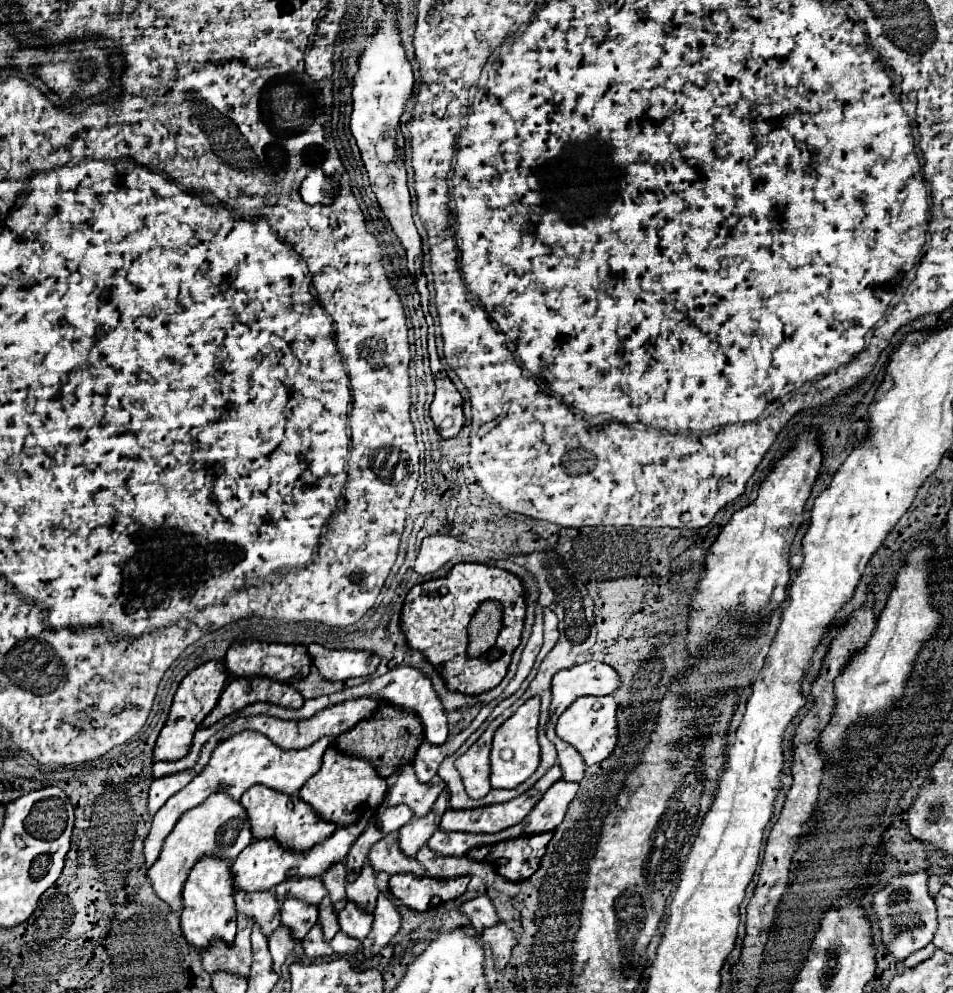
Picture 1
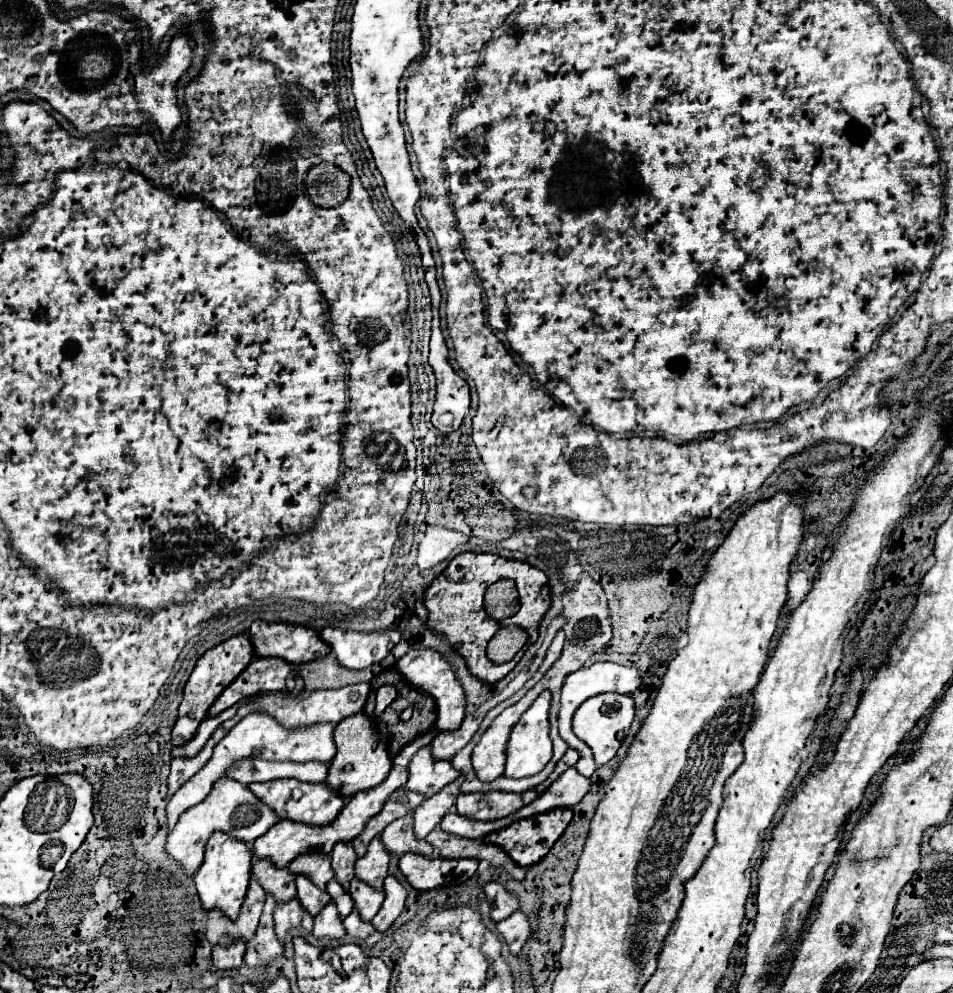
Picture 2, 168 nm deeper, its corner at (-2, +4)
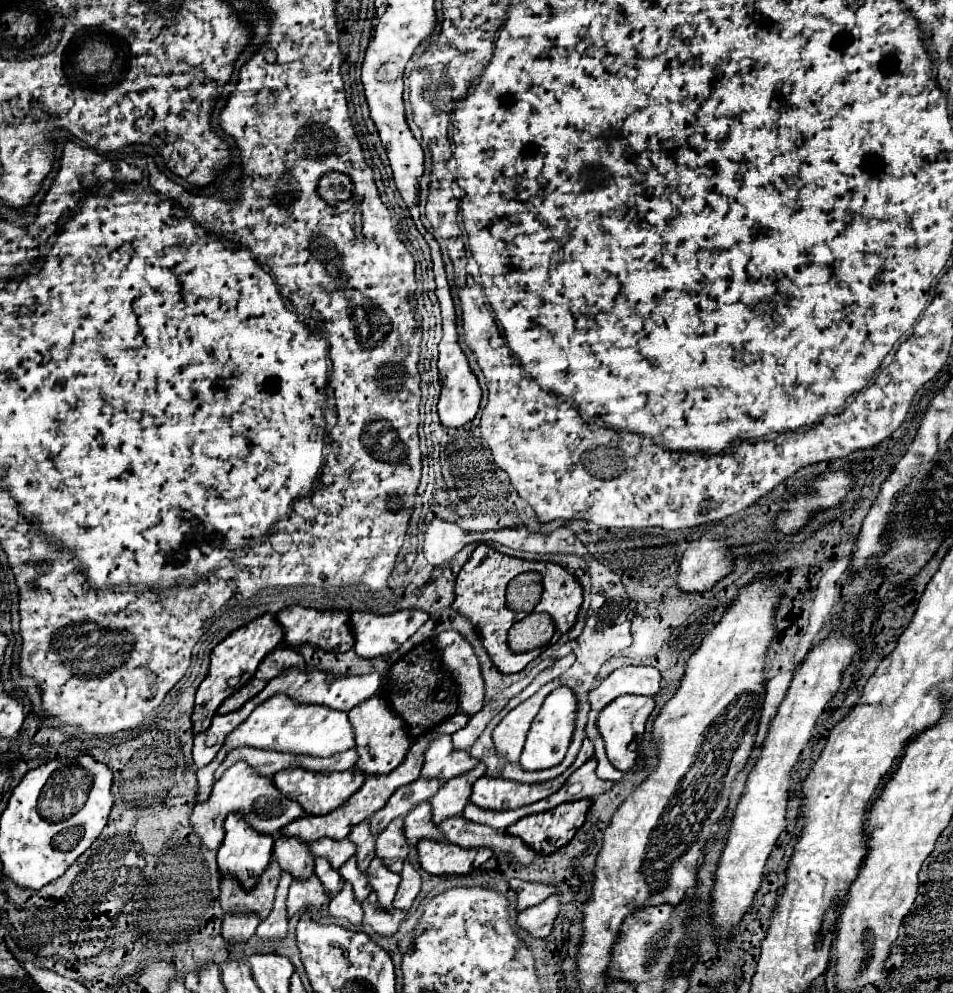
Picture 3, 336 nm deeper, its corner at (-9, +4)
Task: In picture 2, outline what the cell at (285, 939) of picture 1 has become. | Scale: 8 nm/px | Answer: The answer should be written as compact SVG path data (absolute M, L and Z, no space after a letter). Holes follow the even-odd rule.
M289 900L287 904L277 904L275 908L275 934L283 942L285 934L299 926L303 920L305 908L299 904L299 900Z

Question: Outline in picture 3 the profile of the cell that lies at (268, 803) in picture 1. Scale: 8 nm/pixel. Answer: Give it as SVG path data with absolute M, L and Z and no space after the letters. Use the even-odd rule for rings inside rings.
M288 768L278 772L274 778L274 786L290 800L298 802L302 806L302 810L306 814L314 814L314 816L322 816L322 814L330 814L336 808L340 808L352 794L356 794L360 790L360 786L364 784L364 776L360 772L330 772L330 774L314 774L302 768Z

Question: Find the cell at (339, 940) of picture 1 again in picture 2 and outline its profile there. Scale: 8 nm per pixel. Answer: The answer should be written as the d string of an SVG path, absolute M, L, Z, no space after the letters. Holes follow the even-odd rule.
M353 910L353 912L343 920L343 924L345 924L347 934L349 934L351 938L363 938L363 940L365 940L369 934L373 934L373 932L375 932L373 924L371 924L371 922L361 920L359 912L355 912L355 910Z

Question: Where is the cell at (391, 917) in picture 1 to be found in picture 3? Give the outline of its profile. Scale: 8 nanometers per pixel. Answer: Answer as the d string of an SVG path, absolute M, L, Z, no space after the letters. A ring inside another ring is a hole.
M410 862L404 864L400 876L402 876L402 880L400 880L396 898L394 898L394 902L392 902L392 908L394 908L394 910L408 912L410 906L412 906L412 902L414 902L414 898L416 898L418 892L420 892L420 882L422 882L422 878L420 878L420 874L410 866Z

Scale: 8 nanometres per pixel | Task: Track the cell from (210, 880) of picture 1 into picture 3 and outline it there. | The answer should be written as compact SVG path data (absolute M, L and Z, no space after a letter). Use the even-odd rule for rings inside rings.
M230 814L224 822L224 830L226 830L226 836L224 836L224 842L218 850L218 872L220 872L220 878L226 878L226 876L234 876L240 886L250 892L254 890L254 884L258 882L260 874L266 870L268 862L270 862L270 848L272 848L272 836L268 834L258 834L258 832L252 832L252 828L242 820L240 814Z

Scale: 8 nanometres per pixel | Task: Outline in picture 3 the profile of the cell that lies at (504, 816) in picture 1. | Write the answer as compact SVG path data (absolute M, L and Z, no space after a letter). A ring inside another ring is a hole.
M586 738L574 764L554 780L548 780L542 784L514 784L512 780L486 780L486 776L482 776L472 788L470 802L478 808L486 808L486 810L494 810L494 812L516 810L516 808L528 806L532 802L548 798L552 792L560 790L562 784L568 780L568 776L576 768L580 768L586 760L590 760L592 756L594 756L594 746Z

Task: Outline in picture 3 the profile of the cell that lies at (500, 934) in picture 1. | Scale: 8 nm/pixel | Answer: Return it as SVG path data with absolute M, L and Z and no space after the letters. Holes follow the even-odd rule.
M550 896L544 904L536 904L518 914L516 924L534 938L546 938L552 932L552 922L558 916L558 898Z

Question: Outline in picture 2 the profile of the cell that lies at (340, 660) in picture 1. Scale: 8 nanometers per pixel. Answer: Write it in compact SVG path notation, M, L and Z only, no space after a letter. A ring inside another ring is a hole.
M341 628L321 630L321 638L331 646L337 660L353 670L363 670L383 660L391 648L401 640L399 630L383 632L353 632Z

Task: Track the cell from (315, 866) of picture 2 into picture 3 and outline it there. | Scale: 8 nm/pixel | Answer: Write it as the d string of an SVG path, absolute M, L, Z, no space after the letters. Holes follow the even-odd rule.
M344 838L344 840L316 840L316 842L310 842L310 854L312 856L322 856L330 862L330 866L334 870L340 870L340 866L350 858L354 856L354 846Z

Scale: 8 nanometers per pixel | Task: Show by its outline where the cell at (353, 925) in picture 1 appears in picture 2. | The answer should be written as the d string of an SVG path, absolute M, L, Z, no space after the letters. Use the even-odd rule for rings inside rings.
M359 878L351 880L349 892L355 900L355 908L361 912L363 920L367 920L367 922L377 914L377 910L381 908L381 904L385 900L385 892L371 888L369 884L363 884L363 880L359 880Z

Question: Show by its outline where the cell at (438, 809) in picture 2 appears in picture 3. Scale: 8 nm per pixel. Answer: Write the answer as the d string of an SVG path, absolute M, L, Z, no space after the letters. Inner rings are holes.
M478 764L470 772L454 780L448 780L446 784L440 786L440 790L430 800L434 824L440 824L446 818L454 818L462 814L462 808L468 804L468 798L472 792L472 784L484 774L484 770L486 770L484 764Z

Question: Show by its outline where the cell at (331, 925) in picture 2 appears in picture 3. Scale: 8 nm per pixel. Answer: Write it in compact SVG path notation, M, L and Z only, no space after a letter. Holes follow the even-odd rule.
M344 884L340 894L332 898L328 912L336 920L346 920L350 924L360 924L362 922L362 908L354 900L354 892L352 892L350 884Z

